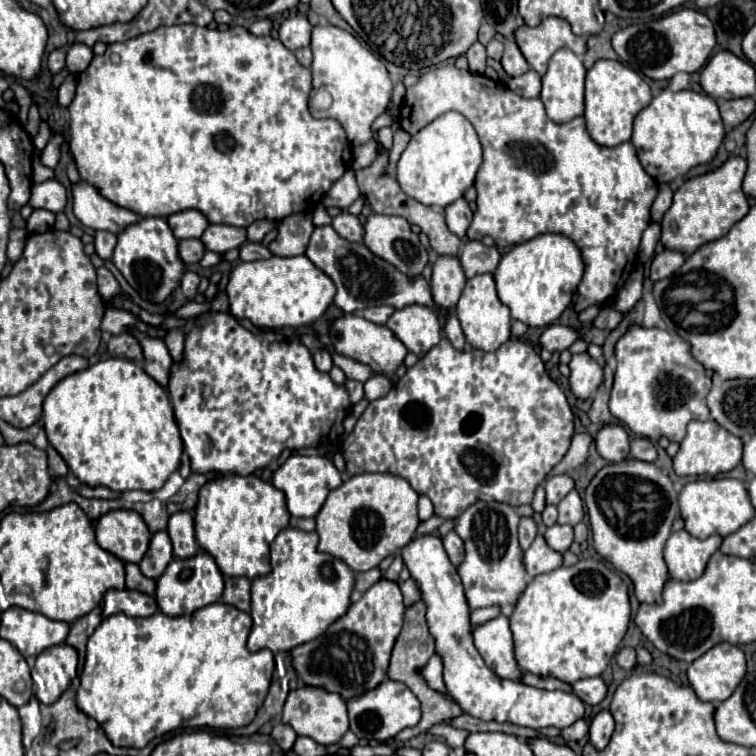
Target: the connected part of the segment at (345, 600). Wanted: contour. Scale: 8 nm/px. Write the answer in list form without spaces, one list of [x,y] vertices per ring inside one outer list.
[[[285,528],[277,534],[277,540],[270,544],[271,572],[267,576],[255,578],[251,584],[251,618],[252,628],[247,640],[247,648],[257,652],[261,648],[269,648],[271,652],[293,650],[299,644],[315,640],[319,634],[327,630],[337,618],[341,618],[349,608],[349,594],[353,590],[353,570],[337,560],[331,554],[317,550],[317,532],[303,532],[299,528]]]

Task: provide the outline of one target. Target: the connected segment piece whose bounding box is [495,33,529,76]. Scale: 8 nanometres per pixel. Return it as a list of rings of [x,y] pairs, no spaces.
[[[499,33],[495,34],[495,38],[505,44],[505,54],[501,58],[501,64],[503,64],[503,70],[507,72],[507,76],[521,76],[523,72],[527,72],[529,64],[523,58],[523,54],[519,52],[517,44],[513,40],[506,39]]]

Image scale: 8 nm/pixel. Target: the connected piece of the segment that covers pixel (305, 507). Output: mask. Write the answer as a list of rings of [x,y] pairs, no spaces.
[[[293,454],[285,460],[283,466],[279,466],[273,474],[273,486],[279,488],[281,492],[285,492],[285,498],[287,498],[287,508],[289,508],[289,514],[295,516],[295,518],[313,518],[327,494],[331,490],[335,490],[343,480],[341,480],[341,474],[339,470],[333,466],[333,462],[325,456],[301,456],[301,454]]]

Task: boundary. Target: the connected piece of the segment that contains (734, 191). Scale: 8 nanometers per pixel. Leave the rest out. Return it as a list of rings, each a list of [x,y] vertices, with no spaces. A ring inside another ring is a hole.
[[[731,156],[717,170],[689,178],[681,188],[677,188],[677,192],[673,194],[673,204],[661,220],[661,242],[665,244],[665,248],[679,250],[689,256],[699,246],[727,234],[729,228],[749,212],[747,196],[741,190],[745,170],[745,160],[741,156]]]

